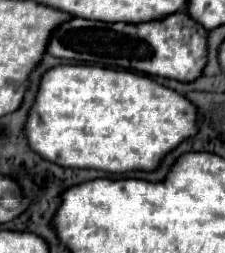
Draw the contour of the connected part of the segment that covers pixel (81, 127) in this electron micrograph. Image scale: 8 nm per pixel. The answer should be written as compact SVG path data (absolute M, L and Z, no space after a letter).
M68 64L52 68L44 74L36 104L26 124L26 134L32 150L64 168L92 168L112 174L126 174L134 170L154 172L166 154L194 136L194 128L198 128L196 118L198 110L190 104L190 100L186 100L186 96L144 74L90 64Z

